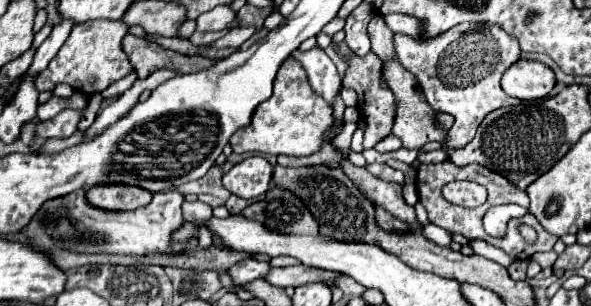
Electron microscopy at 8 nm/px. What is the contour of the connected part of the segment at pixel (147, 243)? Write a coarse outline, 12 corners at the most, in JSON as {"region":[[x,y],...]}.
{"region":[[86,189],[46,201],[24,227],[44,249],[180,255],[184,197],[108,211]]}

